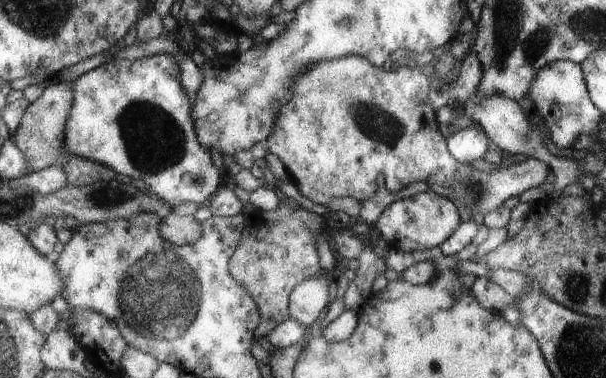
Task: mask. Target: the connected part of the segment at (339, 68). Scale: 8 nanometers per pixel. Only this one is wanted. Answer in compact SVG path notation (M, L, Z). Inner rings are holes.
M451 51L443 52L431 62L433 73L430 76L409 66L385 71L359 55L313 63L301 79L297 79L293 97L276 117L272 134L266 138L266 149L284 164L302 196L324 206L337 198L371 199L379 187L390 193L417 181L447 185L467 177L473 167L469 163L455 161L447 153L446 140L436 123L435 112L427 106L426 100L430 83L440 78L451 78L458 62Z

